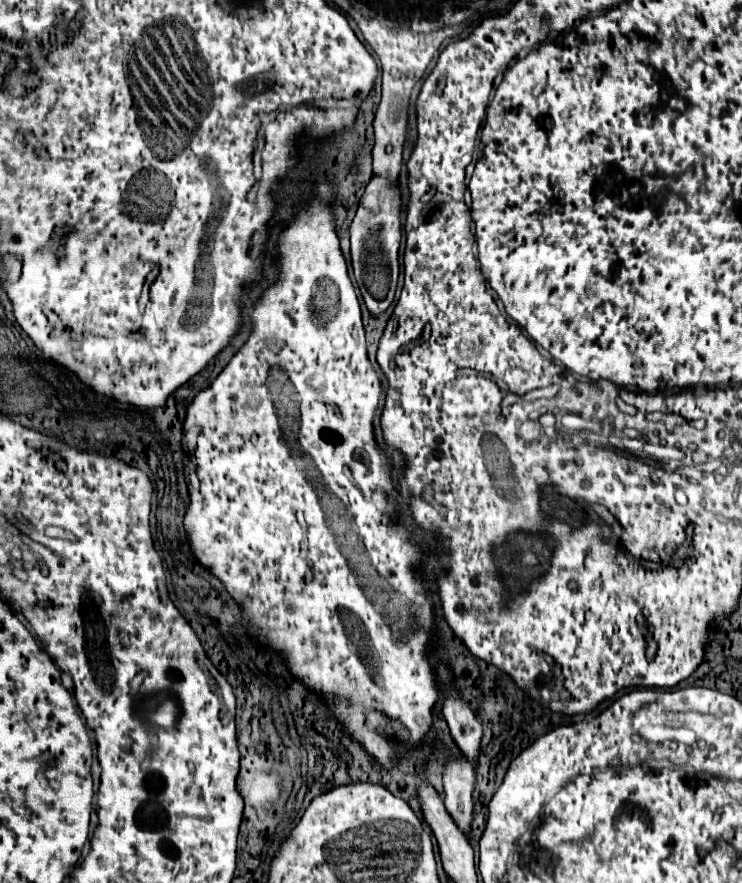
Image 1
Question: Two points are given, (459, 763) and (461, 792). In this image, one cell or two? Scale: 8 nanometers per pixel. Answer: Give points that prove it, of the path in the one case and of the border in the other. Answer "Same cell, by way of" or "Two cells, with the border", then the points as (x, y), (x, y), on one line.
Same cell, by way of (453, 778)

